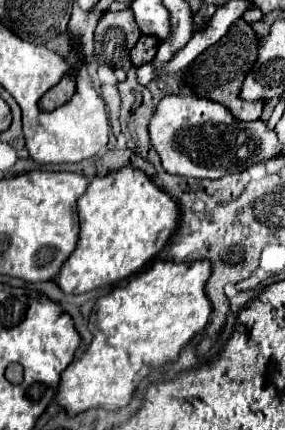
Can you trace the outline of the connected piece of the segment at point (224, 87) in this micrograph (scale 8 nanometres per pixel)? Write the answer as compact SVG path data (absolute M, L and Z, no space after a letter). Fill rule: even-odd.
M239 21L229 29L229 33L225 37L221 37L221 41L217 41L209 49L205 49L195 59L195 67L191 63L183 71L183 83L195 95L217 101L217 103L223 103L225 107L229 107L231 113L237 119L243 119L243 121L259 119L261 111L263 111L263 101L245 101L245 99L241 99L241 83L243 83L241 81L241 69L243 69L243 79L245 79L247 73L251 71L251 59L257 59L257 49L259 49L259 39L255 37L255 31L251 29L249 23Z

